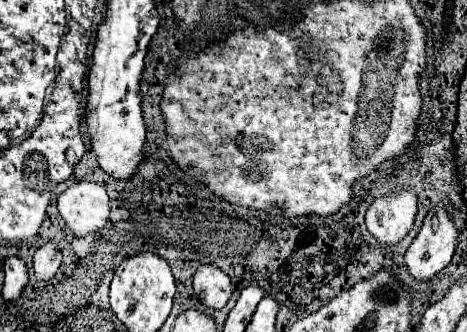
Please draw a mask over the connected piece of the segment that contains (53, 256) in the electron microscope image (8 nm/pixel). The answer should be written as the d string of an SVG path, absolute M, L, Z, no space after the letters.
M52 240L40 246L34 254L34 274L38 280L50 280L62 262L62 252Z

